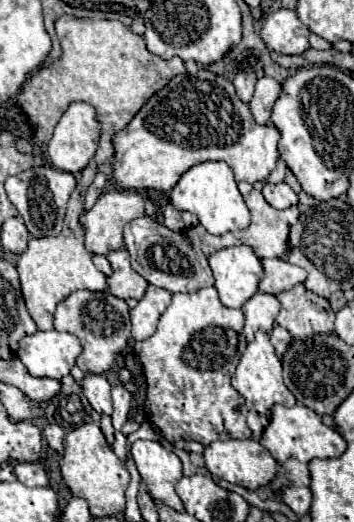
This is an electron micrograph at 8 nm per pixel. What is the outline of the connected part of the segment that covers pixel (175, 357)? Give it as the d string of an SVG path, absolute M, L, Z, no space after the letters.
M213 286L201 288L193 294L173 294L173 302L163 312L157 332L143 340L133 342L131 352L139 358L143 374L147 380L147 400L145 412L149 420L161 430L163 438L169 442L195 440L209 446L215 440L231 438L251 438L251 430L245 422L245 400L231 386L231 376L239 364L239 344L245 350L247 342L243 336L243 312L227 308L219 302L217 290Z

